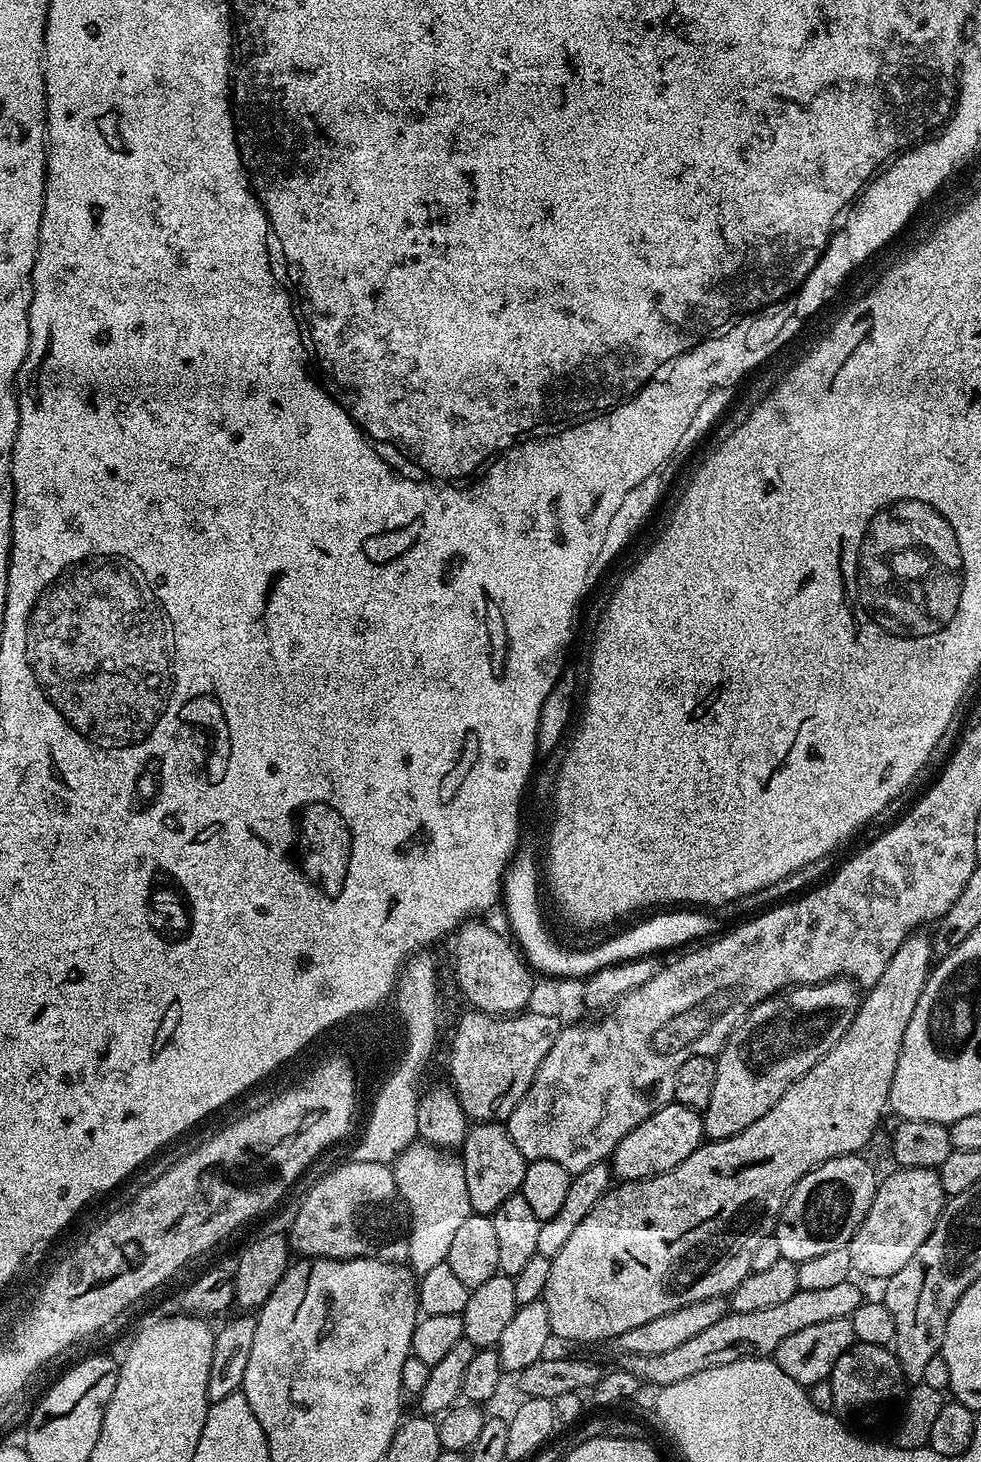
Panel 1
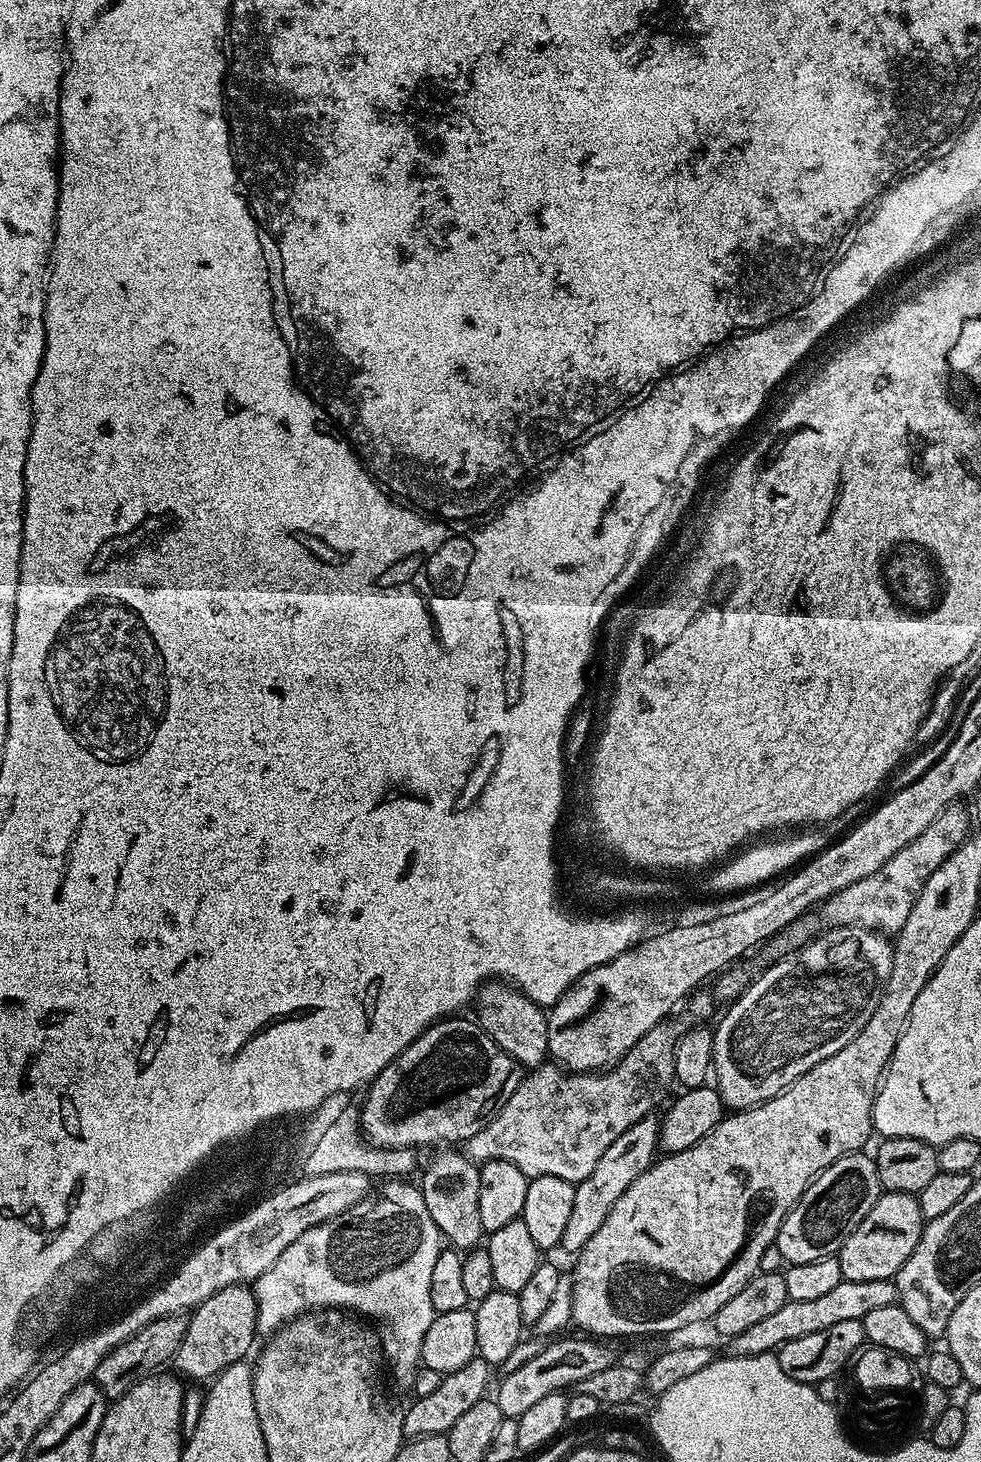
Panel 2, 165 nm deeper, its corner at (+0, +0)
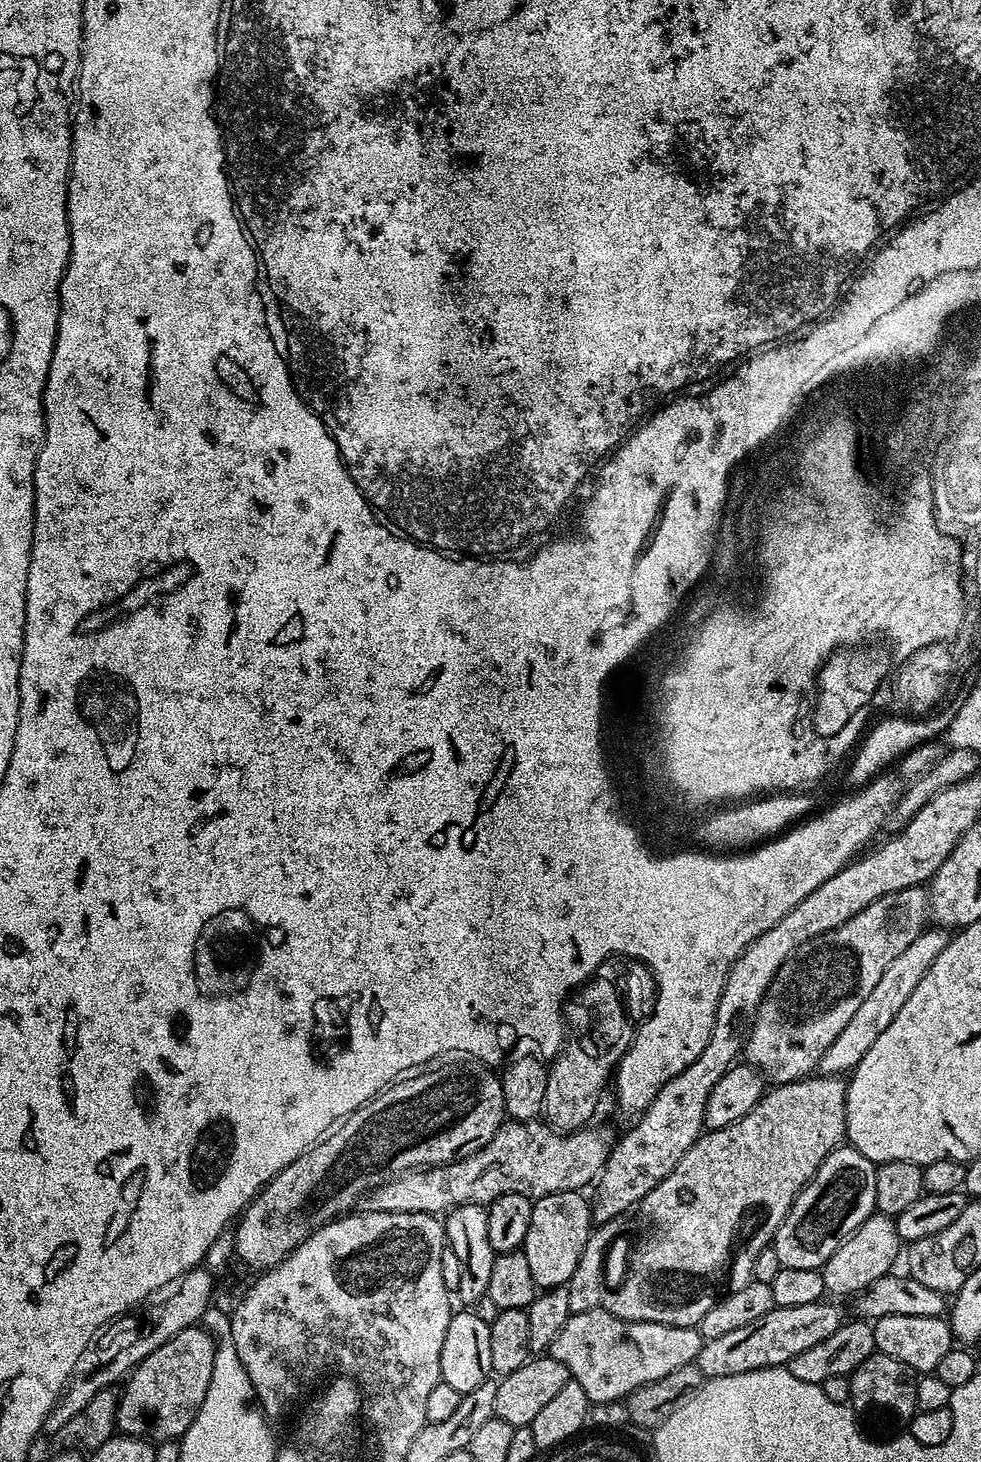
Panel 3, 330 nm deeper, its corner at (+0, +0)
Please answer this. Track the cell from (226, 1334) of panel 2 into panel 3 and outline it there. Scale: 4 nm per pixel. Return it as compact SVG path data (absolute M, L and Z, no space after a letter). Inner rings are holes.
M203 1326L184 1328L170 1342L158 1346L154 1354L146 1357L142 1363L132 1369L123 1381L120 1401L116 1411L116 1427L123 1435L138 1436L149 1442L179 1441L184 1432L194 1422L198 1410L202 1406L202 1398L206 1398L206 1390L210 1390L210 1373L214 1370L214 1354L216 1340L211 1332Z

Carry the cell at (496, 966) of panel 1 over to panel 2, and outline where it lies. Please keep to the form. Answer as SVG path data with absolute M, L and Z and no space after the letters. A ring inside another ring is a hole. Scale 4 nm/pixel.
M489 982L481 987L474 1004L480 1007L480 1027L490 1038L494 1038L499 1048L516 1059L521 1069L538 1068L549 1059L548 1017L545 1009L535 1004L519 988L507 982Z

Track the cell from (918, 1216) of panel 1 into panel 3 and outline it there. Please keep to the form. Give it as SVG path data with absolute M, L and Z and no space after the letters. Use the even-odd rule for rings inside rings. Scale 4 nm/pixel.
M873 1214L869 1220L862 1222L862 1226L858 1226L858 1230L840 1244L838 1250L824 1263L822 1271L825 1293L832 1295L833 1292L836 1296L851 1297L853 1294L863 1292L878 1278L893 1271L892 1263L895 1262L899 1252L901 1255L902 1241L896 1233L895 1219Z

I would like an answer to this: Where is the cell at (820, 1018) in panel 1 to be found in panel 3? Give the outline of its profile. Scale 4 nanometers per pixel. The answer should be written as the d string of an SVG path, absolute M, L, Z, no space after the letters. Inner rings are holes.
M923 887L898 890L870 902L866 910L842 922L842 926L816 936L813 940L807 940L797 948L772 979L772 985L768 987L768 993L749 1027L743 1051L747 1063L759 1068L776 1086L807 1077L819 1065L830 1042L834 1042L834 1038L838 1038L838 1034L846 1030L846 1022L854 1018L858 1006L866 1002L866 997L870 995L870 990L874 990L878 978L882 978L886 966L890 966L890 962L894 962L894 958L898 958L898 954L902 954L902 950L906 950L906 946L910 946L910 942L914 942L914 938L925 931L924 916L926 920L928 911L928 892Z

